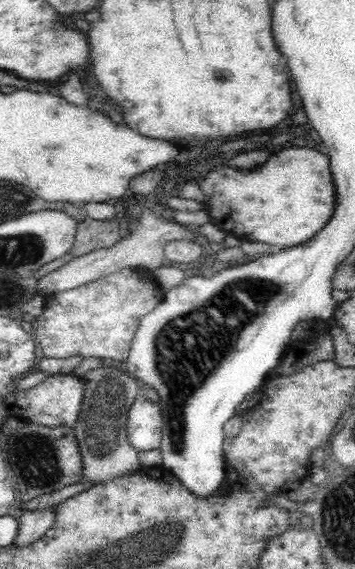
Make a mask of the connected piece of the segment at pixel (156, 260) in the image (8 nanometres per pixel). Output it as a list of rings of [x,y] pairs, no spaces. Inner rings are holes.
[[[145,209],[139,218],[137,229],[129,236],[119,240],[115,245],[108,248],[99,248],[85,255],[76,257],[67,262],[63,267],[55,269],[37,279],[35,283],[35,295],[42,294],[49,296],[62,290],[70,290],[81,287],[97,278],[115,273],[125,268],[146,268],[148,271],[157,269],[162,264],[163,247],[167,241],[176,239],[195,240],[197,234],[189,227],[175,224],[174,222],[163,221]]]

